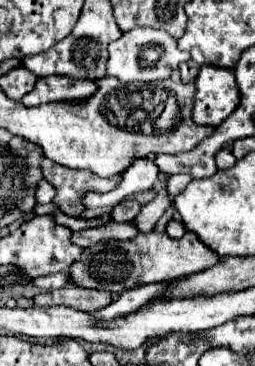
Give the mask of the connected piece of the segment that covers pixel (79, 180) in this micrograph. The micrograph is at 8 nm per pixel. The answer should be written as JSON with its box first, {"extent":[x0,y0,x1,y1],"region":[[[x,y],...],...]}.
{"extent":[43,158,117,216],"region":[[[47,158],[43,162],[43,174],[45,174],[45,180],[57,188],[57,196],[55,196],[53,204],[69,216],[79,216],[85,210],[81,204],[81,198],[85,192],[89,192],[89,190],[107,192],[113,186],[117,186],[117,178],[105,180],[93,172],[71,170],[71,168],[59,166]]]}

